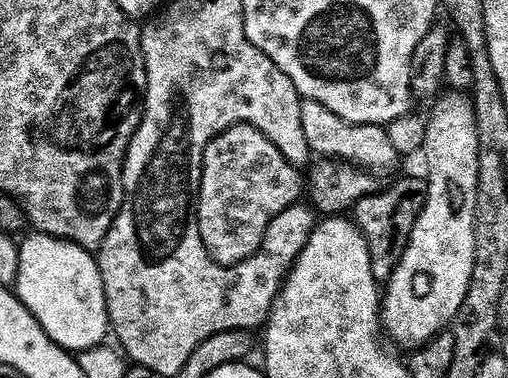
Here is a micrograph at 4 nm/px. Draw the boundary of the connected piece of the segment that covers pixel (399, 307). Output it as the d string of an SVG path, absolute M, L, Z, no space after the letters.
M442 92L440 96L432 102L433 110L427 113L425 123L425 141L421 144L420 152L425 153L425 170L423 176L425 178L425 206L419 211L419 215L415 219L415 227L411 227L411 235L407 239L407 243L401 252L401 258L396 267L393 268L393 274L389 280L384 282L383 296L379 301L379 312L381 314L381 327L387 334L388 340L394 346L400 347L402 350L416 351L422 345L432 341L438 333L442 332L452 322L453 316L459 311L459 307L463 303L463 299L467 295L467 287L471 283L471 271L475 263L475 199L477 198L477 119L473 110L473 102L468 96L465 97L461 93Z

